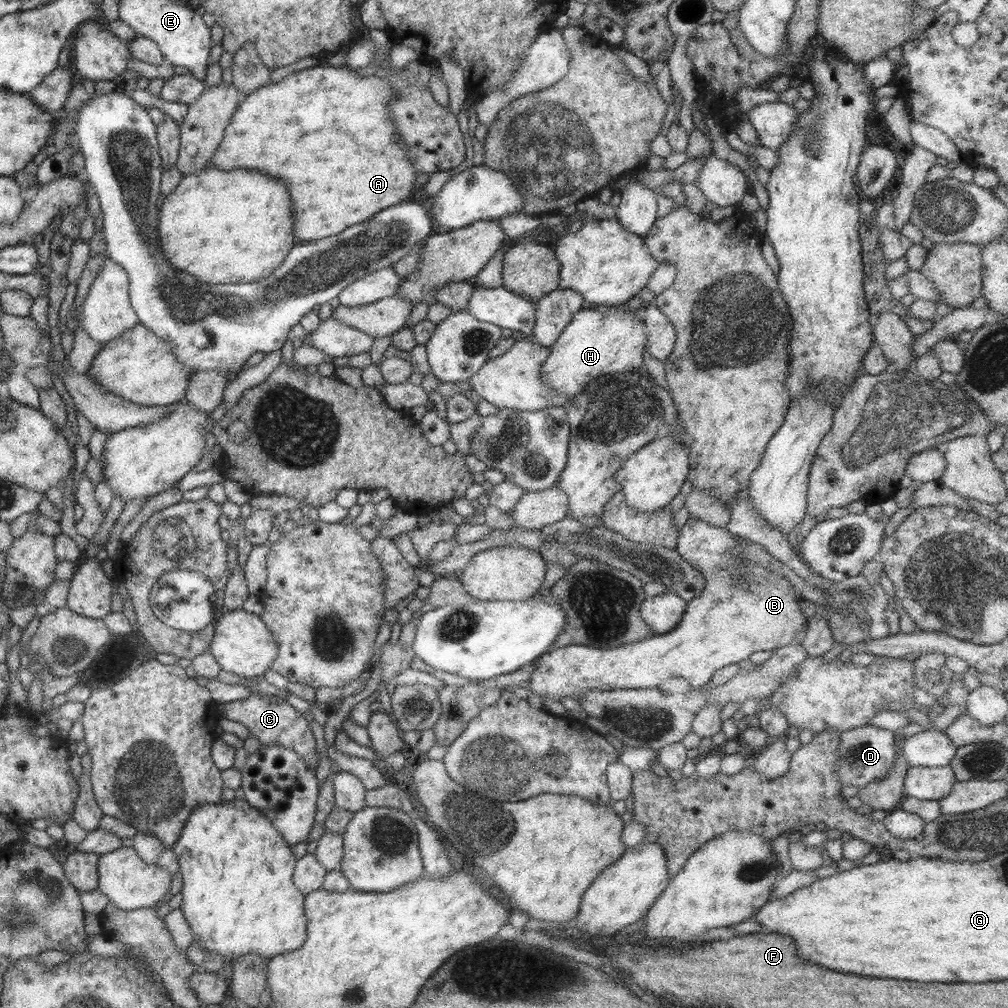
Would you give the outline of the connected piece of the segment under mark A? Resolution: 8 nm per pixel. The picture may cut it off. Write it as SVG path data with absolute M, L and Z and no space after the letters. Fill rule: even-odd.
M319 63L315 67L304 68L287 76L284 80L276 84L271 83L261 86L258 90L251 92L239 104L236 112L232 115L228 127L226 127L222 142L218 145L214 158L211 160L214 166L224 168L224 170L234 170L234 168L254 168L264 170L266 174L284 180L290 186L290 194L294 200L294 232L299 241L320 240L327 236L334 236L342 232L345 228L353 224L360 224L369 219L369 216L377 215L378 212L384 211L385 208L397 206L403 200L406 200L410 194L414 193L418 184L416 174L419 170L412 164L410 157L407 155L407 148L396 140L395 122L391 119L391 114L387 111L387 106L391 100L395 100L395 86L386 73L375 73L369 76L359 76L353 68L350 67L332 67L331 65Z

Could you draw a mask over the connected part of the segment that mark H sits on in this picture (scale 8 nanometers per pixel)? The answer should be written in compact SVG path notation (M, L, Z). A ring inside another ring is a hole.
M595 306L582 309L574 315L570 325L552 346L548 359L540 369L542 384L548 384L550 388L554 388L554 392L560 392L571 401L584 392L584 388L590 384L591 380L608 374L636 372L643 369L644 352L647 352L646 341L648 341L648 332L646 332L643 319L638 320L634 317L631 310L623 310L622 306L615 306L606 308L606 314L603 314L596 310Z

